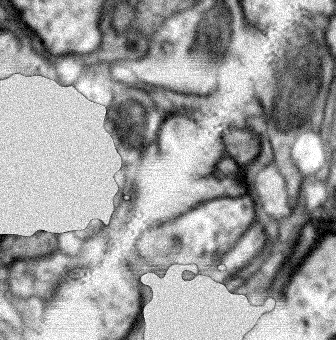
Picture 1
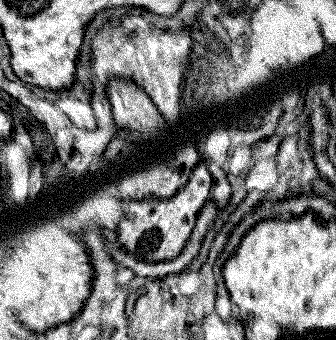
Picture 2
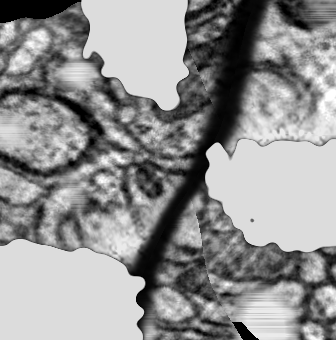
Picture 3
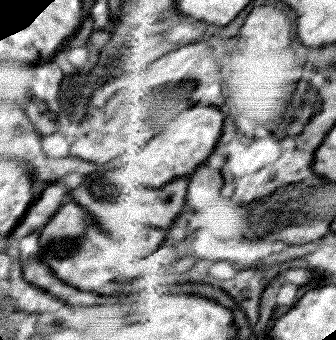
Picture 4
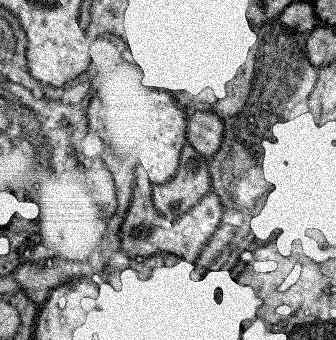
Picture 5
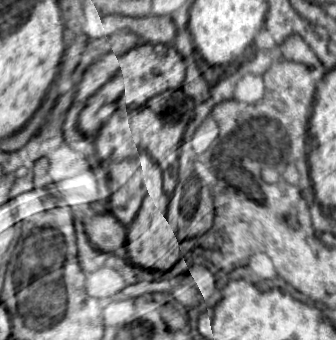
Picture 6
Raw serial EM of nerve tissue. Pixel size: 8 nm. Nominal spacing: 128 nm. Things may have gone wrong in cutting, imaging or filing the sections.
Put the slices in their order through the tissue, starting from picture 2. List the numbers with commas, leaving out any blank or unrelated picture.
2, 5, 4, 3, 1, 6

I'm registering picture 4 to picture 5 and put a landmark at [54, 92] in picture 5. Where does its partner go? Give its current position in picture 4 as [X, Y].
[159, 23]

